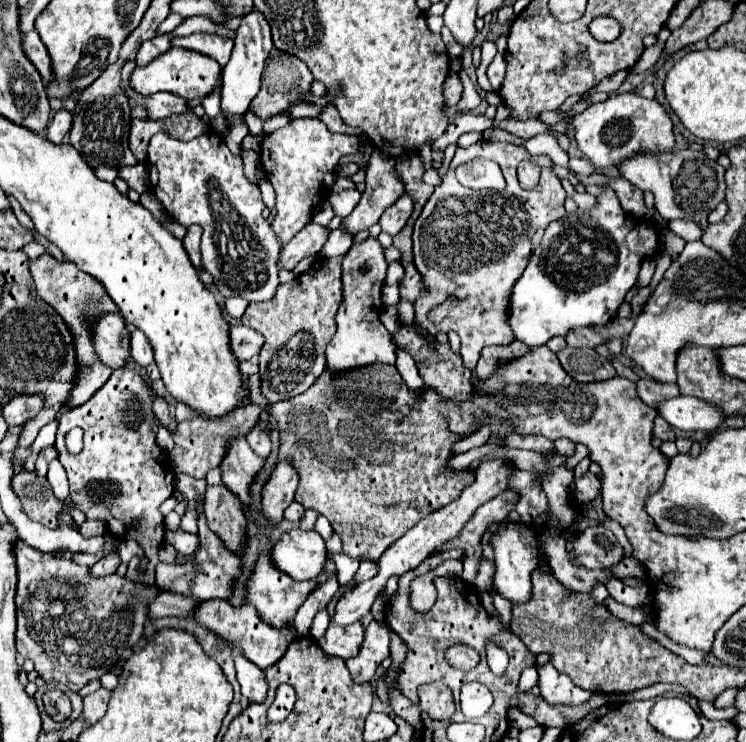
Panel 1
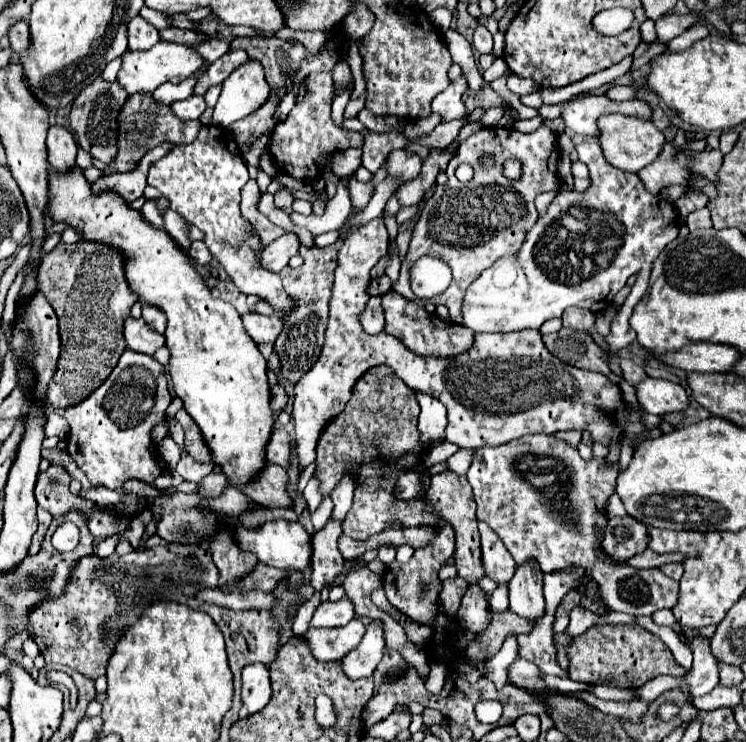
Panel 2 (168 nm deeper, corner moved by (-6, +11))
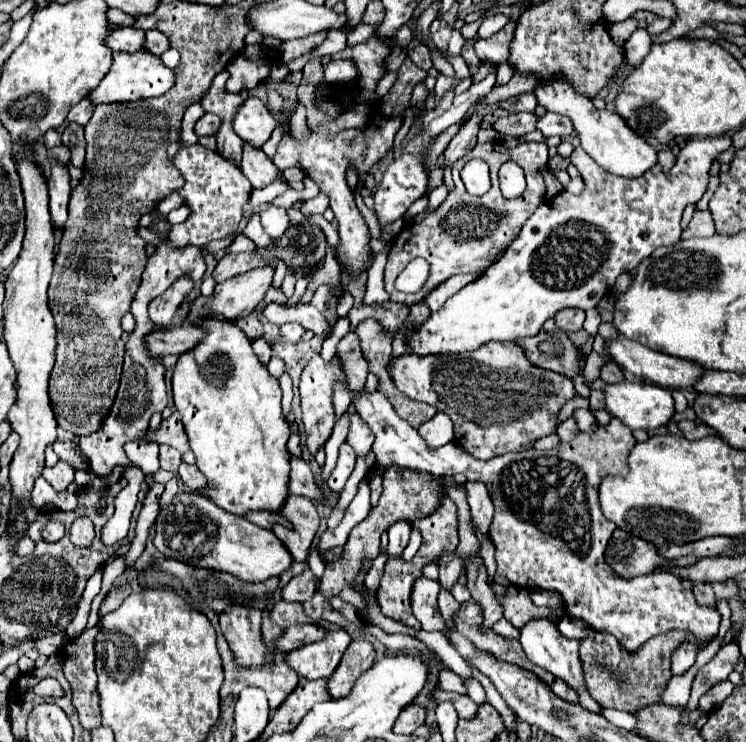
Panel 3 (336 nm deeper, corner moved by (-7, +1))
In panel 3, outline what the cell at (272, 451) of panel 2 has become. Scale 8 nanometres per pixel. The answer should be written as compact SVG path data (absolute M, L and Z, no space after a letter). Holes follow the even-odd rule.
M291 458L291 480L289 480L289 492L295 496L307 496L311 500L321 500L327 504L327 496L323 490L315 484L311 468L301 458Z

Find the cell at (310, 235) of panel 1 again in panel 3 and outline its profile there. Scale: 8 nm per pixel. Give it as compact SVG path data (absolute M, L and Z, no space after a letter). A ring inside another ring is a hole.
M265 266L217 284L211 298L205 300L203 296L199 296L195 302L191 302L187 320L195 322L193 306L197 310L197 320L201 320L203 316L215 316L219 320L231 322L231 320L249 316L253 308L263 300L265 292L269 290L273 272L275 270L271 270L271 266ZM205 310L209 314L205 314Z

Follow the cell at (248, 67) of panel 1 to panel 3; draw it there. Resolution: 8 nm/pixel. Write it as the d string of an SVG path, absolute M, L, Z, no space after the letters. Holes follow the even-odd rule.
M247 98L233 122L233 130L239 134L239 138L253 148L261 148L271 138L275 126L277 120L259 98Z

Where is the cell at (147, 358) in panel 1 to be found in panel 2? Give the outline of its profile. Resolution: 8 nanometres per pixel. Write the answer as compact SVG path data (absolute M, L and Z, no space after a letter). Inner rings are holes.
M144 304L144 306L142 306L142 318L146 320L146 324L148 324L152 330L156 330L158 334L164 334L164 328L166 328L166 316L164 316L162 310Z

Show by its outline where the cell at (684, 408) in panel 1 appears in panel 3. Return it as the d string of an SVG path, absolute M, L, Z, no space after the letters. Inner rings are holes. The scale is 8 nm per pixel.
M623 380L623 382L617 382L617 384L607 384L603 388L603 394L605 394L605 410L609 412L609 416L619 418L631 430L641 428L641 430L653 432L659 426L665 426L671 420L671 416L675 414L671 392L657 386L657 384L651 384L651 382Z

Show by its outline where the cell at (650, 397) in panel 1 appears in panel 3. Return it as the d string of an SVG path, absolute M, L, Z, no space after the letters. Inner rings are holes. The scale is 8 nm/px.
M609 362L609 364L605 364L605 366L601 368L601 374L599 374L599 378L601 378L603 382L607 382L607 384L613 384L613 382L621 382L621 380L625 380L625 376L623 376L621 368L619 368L615 362Z

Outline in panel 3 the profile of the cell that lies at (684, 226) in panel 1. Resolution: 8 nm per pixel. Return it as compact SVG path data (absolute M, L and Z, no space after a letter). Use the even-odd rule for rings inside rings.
M697 210L689 222L689 226L683 230L681 238L691 238L691 236L713 236L715 234L715 224L711 218L709 210Z

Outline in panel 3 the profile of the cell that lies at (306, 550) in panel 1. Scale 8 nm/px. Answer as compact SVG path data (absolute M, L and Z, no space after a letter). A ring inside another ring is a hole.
M193 492L175 494L159 512L153 544L165 558L217 572L229 572L245 582L265 582L271 576L281 576L293 564L291 554L271 530L233 516L215 506L207 496Z

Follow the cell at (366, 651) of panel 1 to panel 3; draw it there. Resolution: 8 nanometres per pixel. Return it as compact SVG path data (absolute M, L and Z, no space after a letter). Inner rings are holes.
M353 640L343 654L337 670L329 676L327 692L331 698L343 698L351 692L351 686L357 678L375 662L375 650L367 640Z

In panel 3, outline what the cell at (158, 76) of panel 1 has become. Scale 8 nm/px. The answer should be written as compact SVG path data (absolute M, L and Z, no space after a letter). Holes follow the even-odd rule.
M145 50L135 54L113 54L113 66L101 80L101 84L87 94L93 104L111 104L111 102L133 102L141 98L161 96L175 84L175 72L161 64L159 56L153 56Z

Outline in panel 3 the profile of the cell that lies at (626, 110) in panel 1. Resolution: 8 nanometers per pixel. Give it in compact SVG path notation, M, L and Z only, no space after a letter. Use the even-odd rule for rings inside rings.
M547 112L545 116L539 116L535 128L545 136L569 136L573 132L573 124L569 118L565 116L559 116L559 114L553 114L553 112Z

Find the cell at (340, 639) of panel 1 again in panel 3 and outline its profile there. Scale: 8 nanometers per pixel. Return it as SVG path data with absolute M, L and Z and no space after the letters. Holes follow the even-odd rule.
M331 630L327 638L321 638L319 642L287 652L285 662L299 676L305 676L309 680L329 678L329 674L337 668L349 644L351 644L351 636L345 630Z

